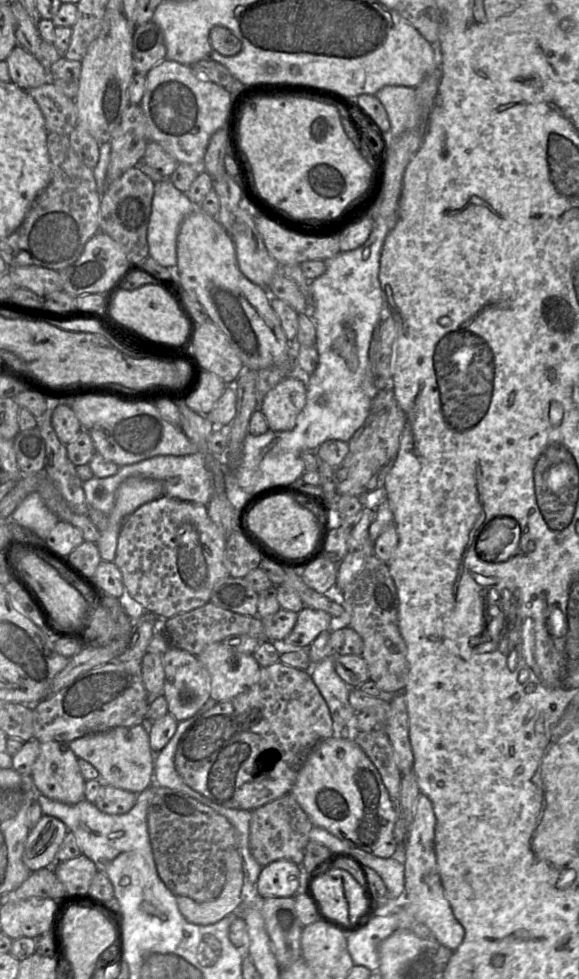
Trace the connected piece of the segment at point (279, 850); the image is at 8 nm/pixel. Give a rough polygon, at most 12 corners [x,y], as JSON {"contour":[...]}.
{"contour":[[288,793],[252,811],[251,854],[301,866],[313,826]]}

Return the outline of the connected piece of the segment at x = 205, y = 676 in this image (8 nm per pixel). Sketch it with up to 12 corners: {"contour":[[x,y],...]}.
{"contour":[[176,647],[162,655],[163,695],[178,722],[211,698],[197,656]]}

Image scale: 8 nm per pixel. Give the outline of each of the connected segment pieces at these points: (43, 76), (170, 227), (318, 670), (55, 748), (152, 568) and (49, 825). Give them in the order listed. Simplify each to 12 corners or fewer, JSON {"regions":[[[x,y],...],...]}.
{"regions":[[[16,46],[6,62],[11,81],[24,90],[50,81],[49,71]],[[168,179],[154,184],[149,256],[175,269],[177,237],[194,211]],[[333,655],[312,664],[310,675],[329,707],[332,736],[354,740],[351,688]],[[41,742],[32,767],[38,795],[84,798],[85,779],[69,743]],[[163,495],[124,521],[113,561],[159,619],[205,605],[227,536]],[[43,815],[31,828],[22,860],[33,872],[53,866],[67,832]]]}

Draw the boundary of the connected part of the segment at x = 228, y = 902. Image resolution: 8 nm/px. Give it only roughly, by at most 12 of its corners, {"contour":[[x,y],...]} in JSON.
{"contour":[[225,852],[225,886],[215,900],[176,896],[188,922],[215,924],[240,907],[244,867]]}

